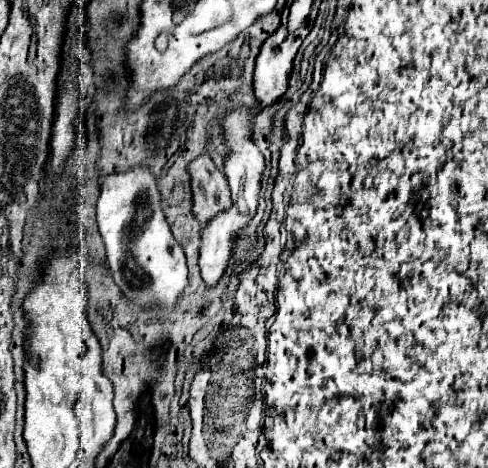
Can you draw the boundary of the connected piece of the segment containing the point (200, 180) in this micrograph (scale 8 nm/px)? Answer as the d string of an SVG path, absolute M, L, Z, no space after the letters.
M198 155L188 163L192 211L200 223L206 223L218 211L230 207L230 189L222 171L216 169L210 155Z

